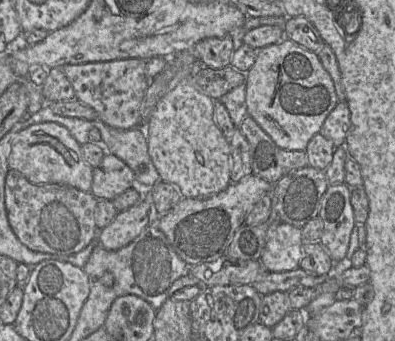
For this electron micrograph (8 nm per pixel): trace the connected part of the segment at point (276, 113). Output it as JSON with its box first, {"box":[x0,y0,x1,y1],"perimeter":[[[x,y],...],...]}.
{"box":[246,38,339,150],"perimeter":[[[288,38],[260,50],[254,65],[246,72],[247,113],[285,150],[305,150],[310,139],[318,133],[330,112],[339,102],[333,80],[318,55]]]}

